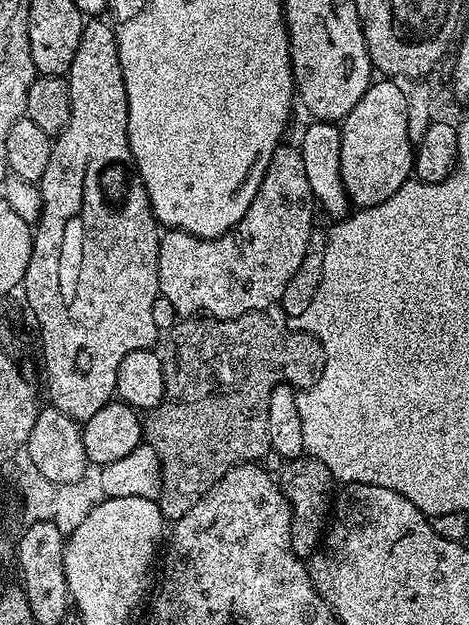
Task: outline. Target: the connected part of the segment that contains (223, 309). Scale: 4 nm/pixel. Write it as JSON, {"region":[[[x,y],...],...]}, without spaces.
{"region":[[[282,145],[275,149],[259,193],[255,201],[243,213],[237,226],[218,239],[200,239],[185,231],[169,229],[161,236],[157,254],[157,272],[159,273],[159,295],[178,311],[181,317],[205,316],[214,319],[238,319],[252,311],[264,311],[272,308],[285,295],[289,282],[297,275],[297,270],[305,263],[305,254],[309,251],[309,234],[313,231],[313,211],[315,200],[311,193],[311,184],[307,182],[307,169],[303,169],[303,157],[296,146]]]}

